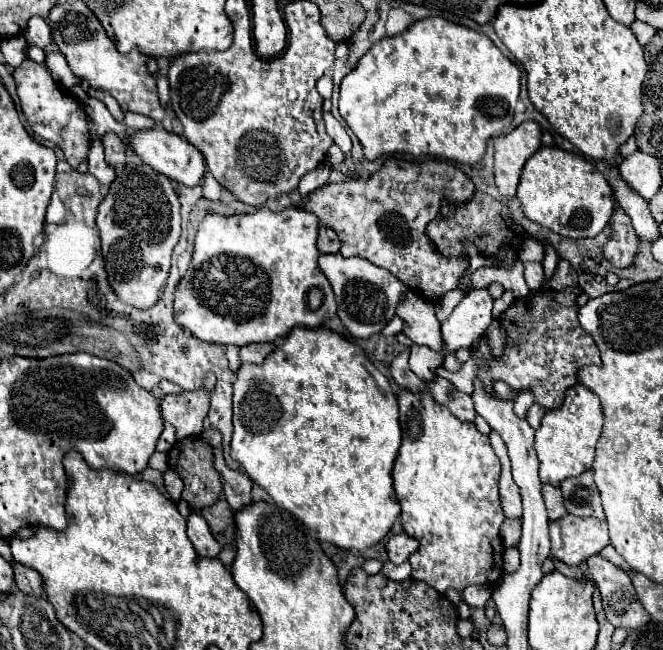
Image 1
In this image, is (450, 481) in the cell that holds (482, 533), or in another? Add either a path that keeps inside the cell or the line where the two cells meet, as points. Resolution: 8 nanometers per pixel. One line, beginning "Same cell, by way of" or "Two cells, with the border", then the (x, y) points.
Same cell, by way of (473, 533)

